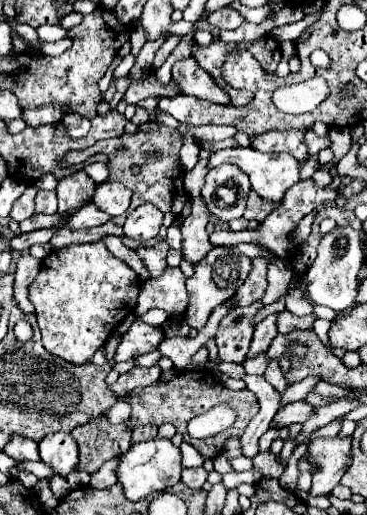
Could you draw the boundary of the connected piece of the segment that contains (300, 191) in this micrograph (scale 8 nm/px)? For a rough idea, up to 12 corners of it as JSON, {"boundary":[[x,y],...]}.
{"boundary":[[299,181],[255,231],[215,231],[213,245],[261,243],[290,260],[287,235],[337,190]]}

